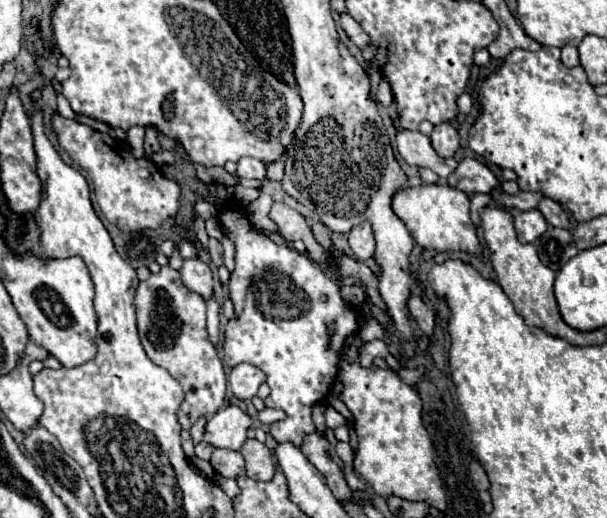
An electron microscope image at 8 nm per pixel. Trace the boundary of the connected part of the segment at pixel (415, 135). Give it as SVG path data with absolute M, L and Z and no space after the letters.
M417 130L397 132L397 150L409 166L431 168L435 174L441 176L441 180L445 180L457 166L455 158L449 158L449 160L439 158L431 146L431 140Z

